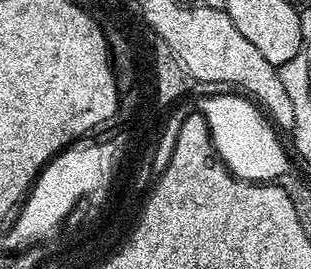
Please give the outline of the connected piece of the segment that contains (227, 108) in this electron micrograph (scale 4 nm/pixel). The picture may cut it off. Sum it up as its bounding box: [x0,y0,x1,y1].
[197,94,293,182]

